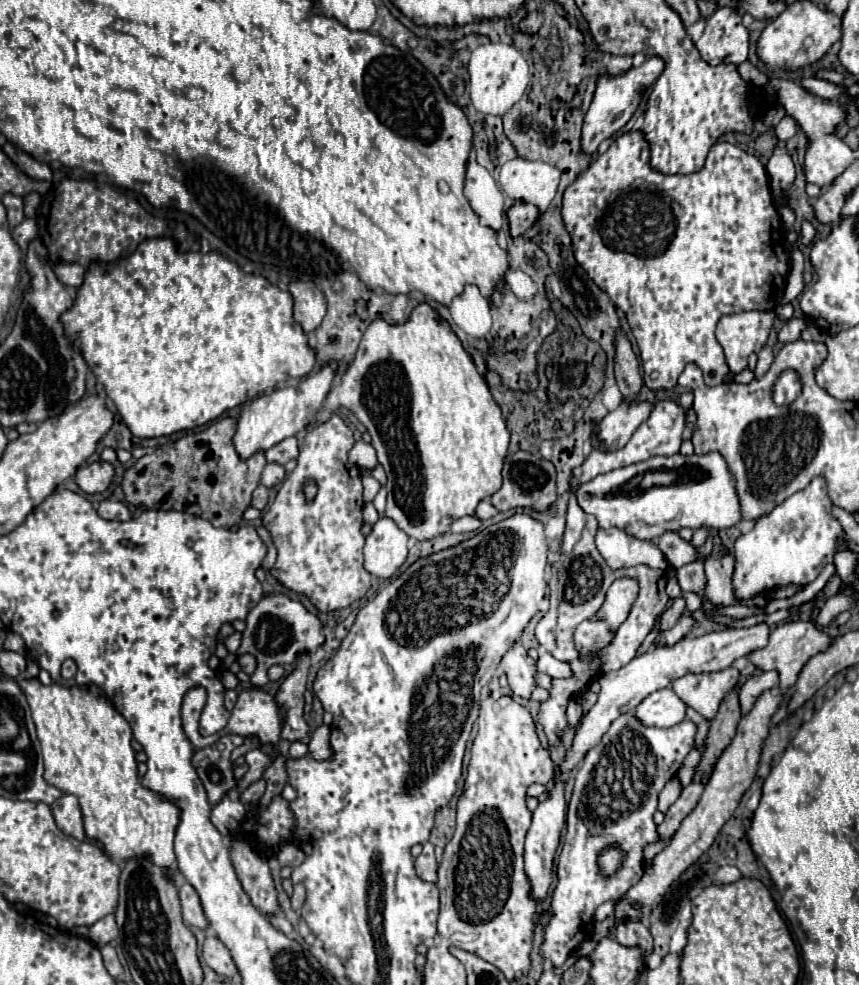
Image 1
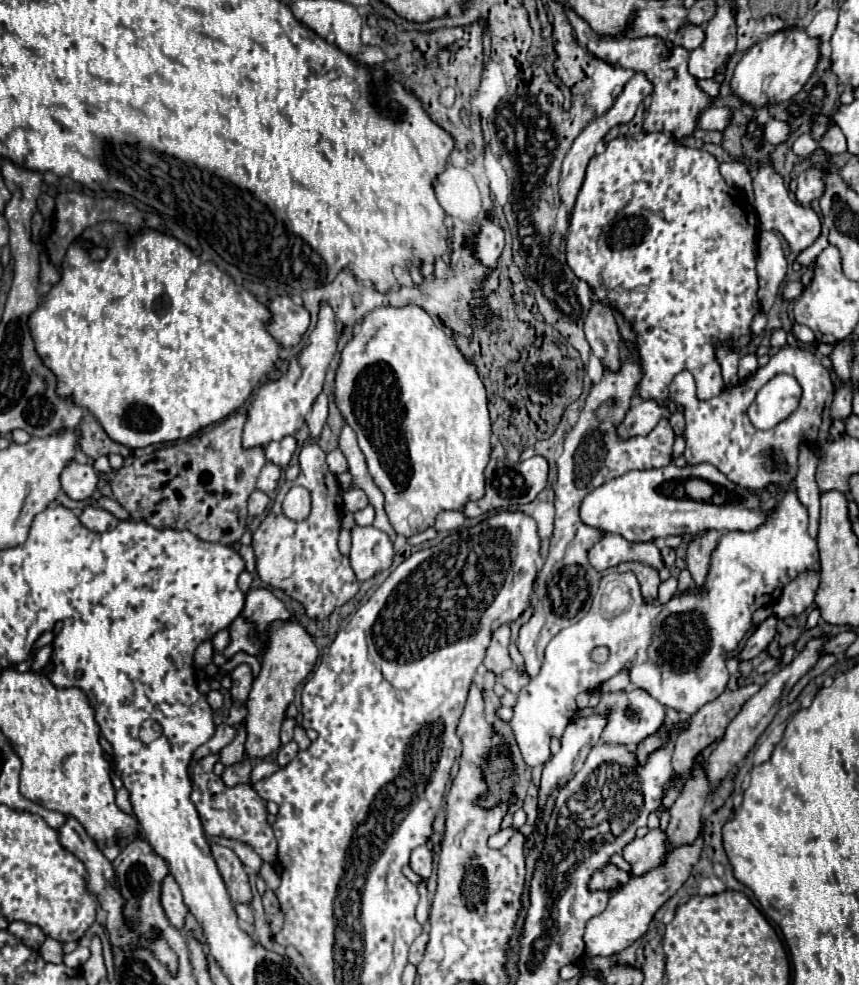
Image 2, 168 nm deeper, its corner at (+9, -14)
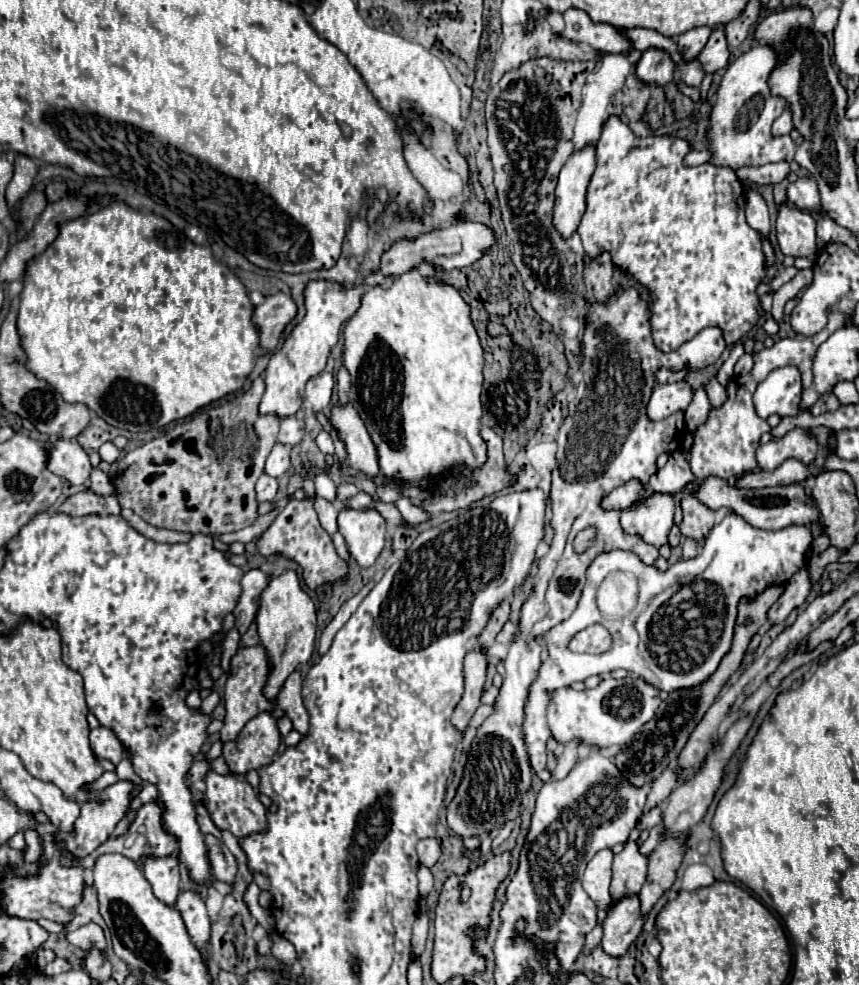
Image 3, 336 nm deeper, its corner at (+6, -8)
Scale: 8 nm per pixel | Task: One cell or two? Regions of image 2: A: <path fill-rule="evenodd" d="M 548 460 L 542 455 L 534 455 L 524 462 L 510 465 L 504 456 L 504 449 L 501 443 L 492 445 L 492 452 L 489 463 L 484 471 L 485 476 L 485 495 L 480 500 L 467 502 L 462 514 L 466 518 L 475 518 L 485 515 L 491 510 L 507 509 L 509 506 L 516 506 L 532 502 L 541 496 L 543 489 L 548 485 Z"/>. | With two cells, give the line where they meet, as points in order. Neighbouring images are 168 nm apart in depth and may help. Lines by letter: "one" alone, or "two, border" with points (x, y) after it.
A: one

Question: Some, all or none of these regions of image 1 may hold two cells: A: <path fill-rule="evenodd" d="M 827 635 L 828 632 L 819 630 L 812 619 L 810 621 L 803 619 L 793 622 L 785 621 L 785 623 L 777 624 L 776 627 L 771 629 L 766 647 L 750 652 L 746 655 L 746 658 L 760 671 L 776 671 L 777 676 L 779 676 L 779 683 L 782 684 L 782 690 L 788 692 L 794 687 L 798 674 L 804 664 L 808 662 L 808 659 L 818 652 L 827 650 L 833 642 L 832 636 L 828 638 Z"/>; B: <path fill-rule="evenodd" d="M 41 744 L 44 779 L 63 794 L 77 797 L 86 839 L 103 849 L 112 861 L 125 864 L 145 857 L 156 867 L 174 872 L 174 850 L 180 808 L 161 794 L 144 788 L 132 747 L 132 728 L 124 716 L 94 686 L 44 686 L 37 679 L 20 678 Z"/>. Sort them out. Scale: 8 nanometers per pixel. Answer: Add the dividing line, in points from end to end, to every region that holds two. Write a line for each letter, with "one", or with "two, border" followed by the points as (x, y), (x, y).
A: one
B: one

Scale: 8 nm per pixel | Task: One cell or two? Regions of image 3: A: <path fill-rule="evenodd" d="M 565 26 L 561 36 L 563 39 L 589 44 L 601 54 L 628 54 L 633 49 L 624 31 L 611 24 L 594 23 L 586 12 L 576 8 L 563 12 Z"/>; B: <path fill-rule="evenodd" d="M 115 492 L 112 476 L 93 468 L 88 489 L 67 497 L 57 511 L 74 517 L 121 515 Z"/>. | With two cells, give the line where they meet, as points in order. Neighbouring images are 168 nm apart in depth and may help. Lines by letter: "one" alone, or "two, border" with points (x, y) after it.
A: one
B: two, border (88, 489), (100, 495), (114, 495)

